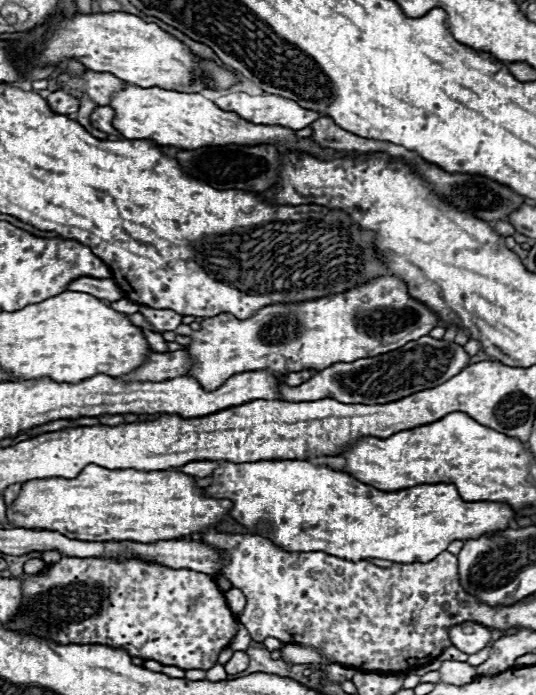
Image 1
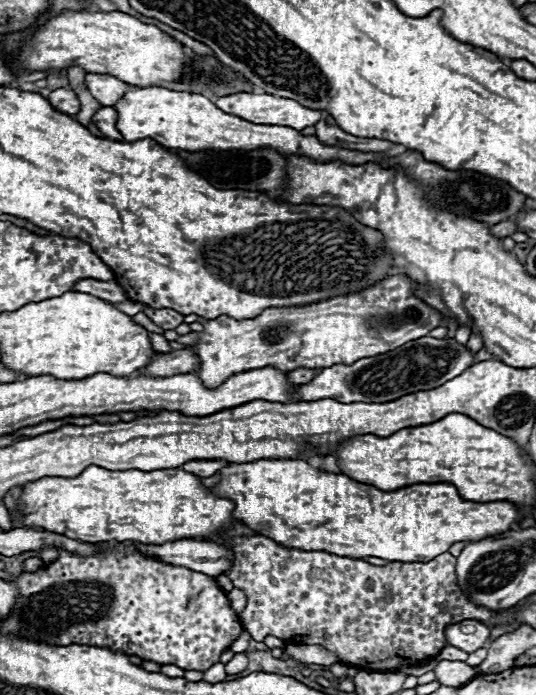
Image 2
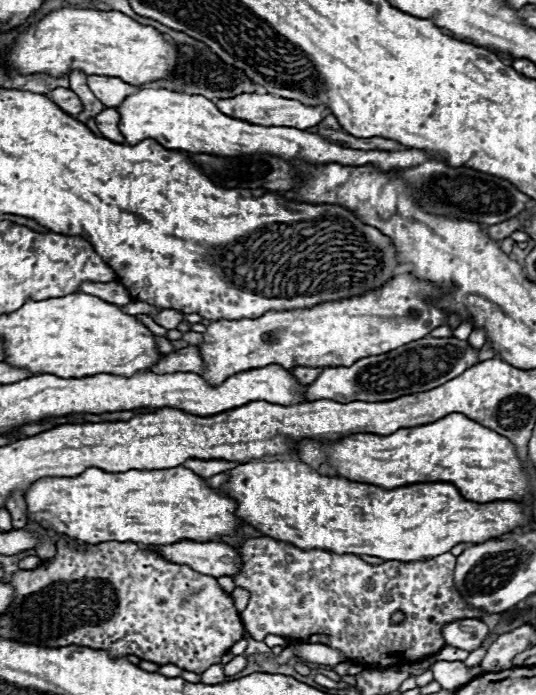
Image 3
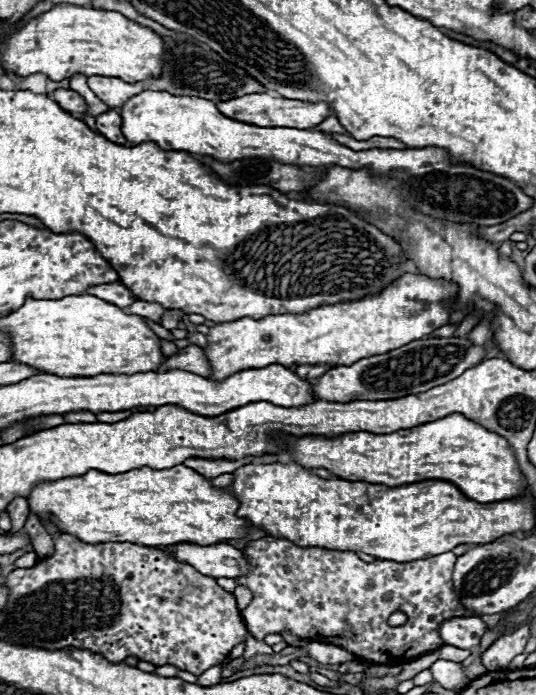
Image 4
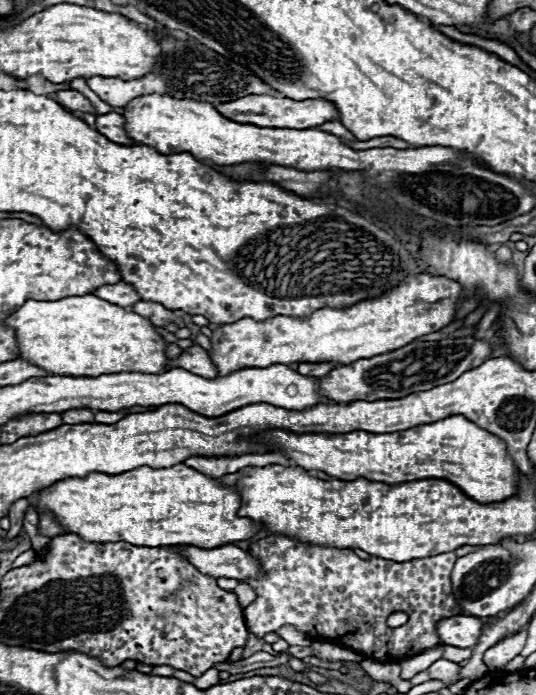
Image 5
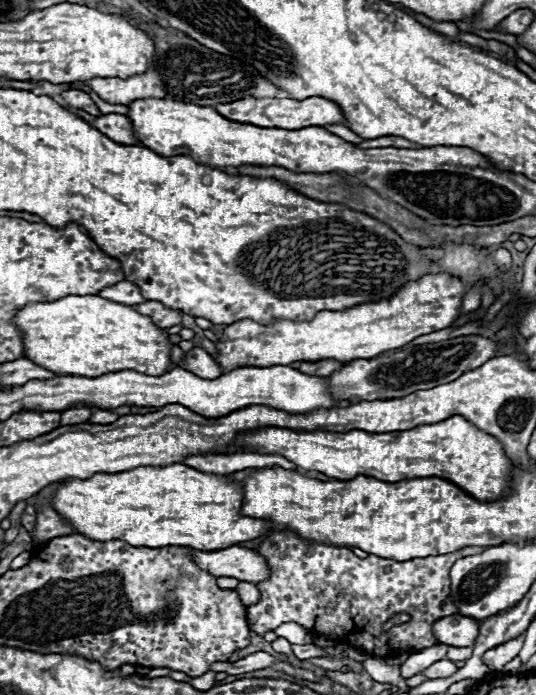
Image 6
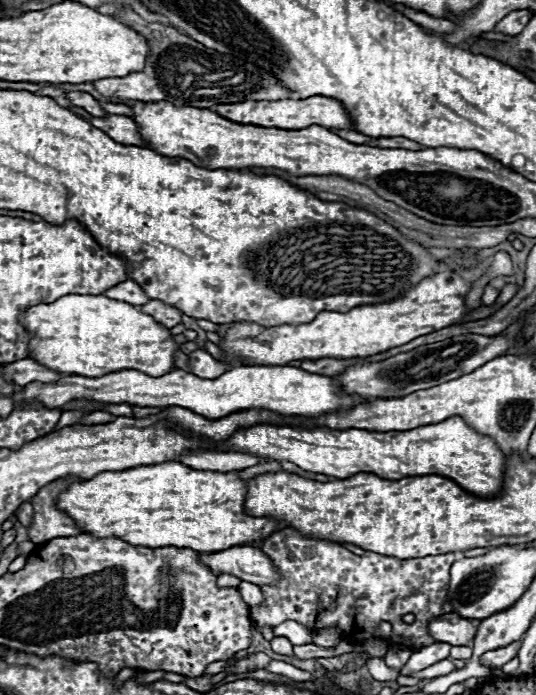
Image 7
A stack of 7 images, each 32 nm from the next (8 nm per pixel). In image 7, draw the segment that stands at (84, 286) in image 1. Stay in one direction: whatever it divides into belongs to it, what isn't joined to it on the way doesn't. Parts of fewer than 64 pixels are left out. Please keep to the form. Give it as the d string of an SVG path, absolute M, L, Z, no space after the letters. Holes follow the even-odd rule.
M126 280L126 282L120 282L112 288L108 288L104 292L106 298L112 298L112 300L120 300L120 302L126 302L126 304L132 304L132 306L140 306L140 304L146 304L148 298L144 296L142 288L132 282L132 280Z

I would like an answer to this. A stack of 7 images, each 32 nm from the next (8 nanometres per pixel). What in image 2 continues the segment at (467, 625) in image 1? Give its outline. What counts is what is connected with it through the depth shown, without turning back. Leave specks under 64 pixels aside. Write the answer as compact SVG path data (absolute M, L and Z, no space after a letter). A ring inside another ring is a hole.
M464 620L460 624L450 624L446 628L446 638L450 646L472 654L486 646L486 642L490 640L490 628L476 620Z

